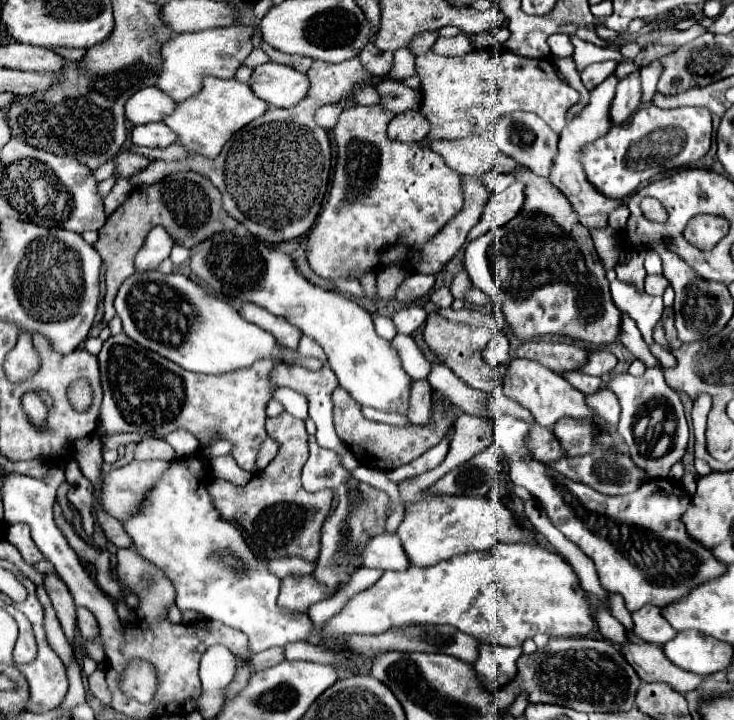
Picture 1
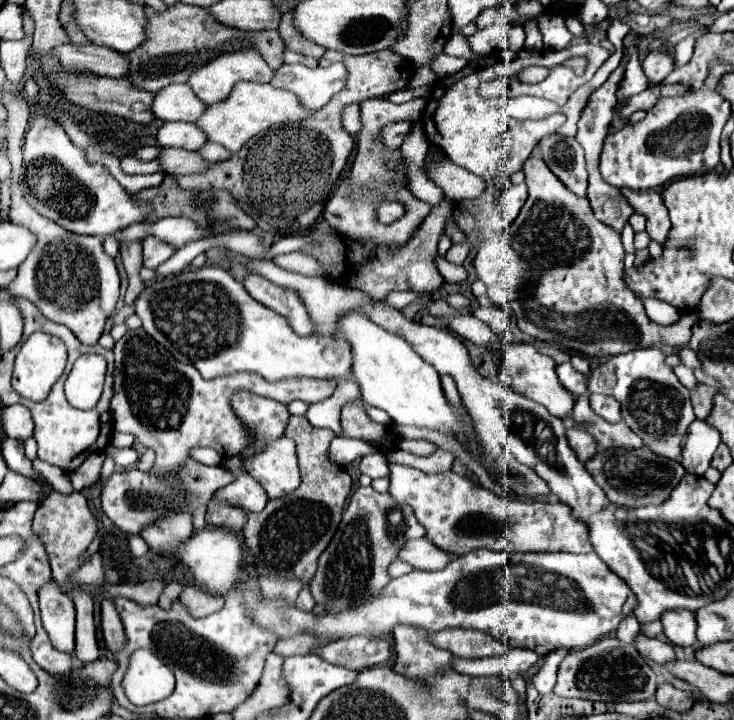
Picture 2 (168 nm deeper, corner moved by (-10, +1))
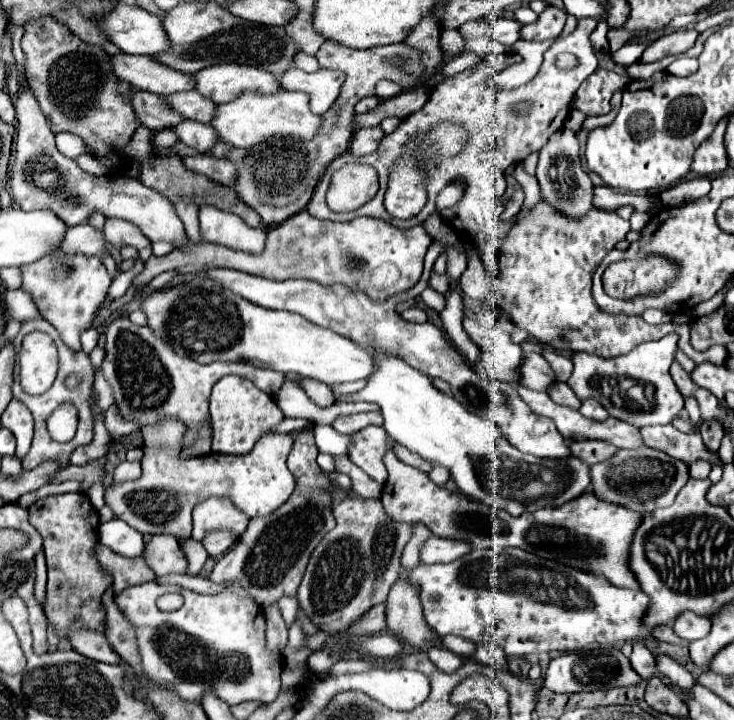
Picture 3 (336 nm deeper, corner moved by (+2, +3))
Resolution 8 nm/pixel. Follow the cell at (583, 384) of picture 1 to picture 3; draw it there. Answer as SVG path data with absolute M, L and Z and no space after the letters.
M528 353L524 357L524 367L520 367L522 375L522 385L534 391L546 391L556 383L556 373L552 371L550 363L540 355L540 353Z

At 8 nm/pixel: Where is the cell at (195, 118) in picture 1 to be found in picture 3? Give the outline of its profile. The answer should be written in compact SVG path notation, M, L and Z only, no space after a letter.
M244 91L240 93L232 103L222 103L216 107L216 115L212 117L210 125L214 131L218 131L220 141L230 143L232 147L252 147L260 143L262 139L274 137L274 135L292 135L300 139L310 139L322 123L322 117L310 113L308 107L308 95L296 93L296 91L276 91L272 95L260 95L256 91Z

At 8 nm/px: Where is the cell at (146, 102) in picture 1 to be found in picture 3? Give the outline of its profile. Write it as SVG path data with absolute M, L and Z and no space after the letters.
M196 89L174 93L174 95L166 97L166 103L184 119L192 119L192 121L200 121L200 123L208 123L214 115L214 107L216 107L216 103L202 97Z

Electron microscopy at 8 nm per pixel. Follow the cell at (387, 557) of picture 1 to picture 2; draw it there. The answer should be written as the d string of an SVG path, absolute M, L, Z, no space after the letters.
M422 537L416 541L408 541L408 545L404 545L404 549L400 551L400 559L410 563L414 569L436 571L444 569L450 561L456 559L456 555L438 549L428 537Z

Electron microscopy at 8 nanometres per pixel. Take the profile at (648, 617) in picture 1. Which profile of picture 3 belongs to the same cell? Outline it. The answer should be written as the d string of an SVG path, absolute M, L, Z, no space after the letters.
M684 611L680 617L674 619L672 625L674 633L686 641L694 641L694 639L702 639L710 633L710 619L696 615L692 611Z

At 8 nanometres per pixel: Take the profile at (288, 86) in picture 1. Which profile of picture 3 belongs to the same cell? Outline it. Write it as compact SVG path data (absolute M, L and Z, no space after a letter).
M290 67L288 71L284 71L278 83L282 89L306 93L310 97L312 113L322 115L336 101L344 83L344 73L338 69L318 69L314 73L306 73L296 67Z

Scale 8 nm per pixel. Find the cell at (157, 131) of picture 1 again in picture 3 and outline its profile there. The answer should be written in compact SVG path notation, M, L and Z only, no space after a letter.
M184 119L178 123L178 127L172 127L172 131L178 135L178 141L198 149L200 153L208 151L218 141L216 131L206 123L198 123L198 121Z

